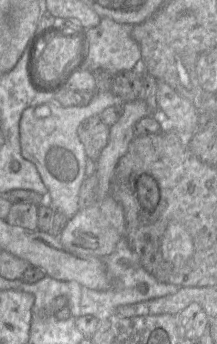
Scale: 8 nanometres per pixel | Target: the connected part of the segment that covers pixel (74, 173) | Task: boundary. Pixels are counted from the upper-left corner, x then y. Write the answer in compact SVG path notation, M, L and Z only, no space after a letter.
M111 91L95 92L86 106L64 107L54 101L26 108L20 118L20 146L22 156L32 162L48 189L47 203L55 211L63 213L68 219L79 211L79 192L86 178L87 155L77 129L89 117L100 115L104 109L113 105L123 105Z

